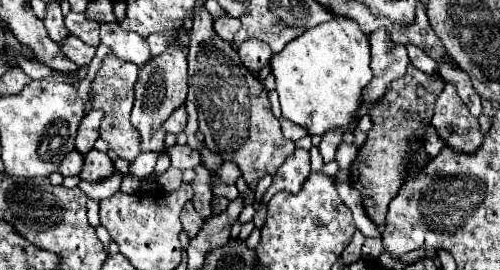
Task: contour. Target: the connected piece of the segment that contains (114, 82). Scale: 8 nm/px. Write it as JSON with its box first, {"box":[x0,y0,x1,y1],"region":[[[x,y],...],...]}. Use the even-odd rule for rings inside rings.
{"box":[91,53,141,163],"region":[[[109,53],[103,59],[103,65],[91,85],[91,107],[101,109],[105,113],[105,119],[101,121],[101,139],[107,141],[109,149],[113,149],[127,163],[133,163],[135,157],[141,153],[139,133],[129,121],[129,113],[133,107],[133,85],[137,81],[137,73],[139,73],[139,67],[135,63],[123,61],[115,53]]]}

